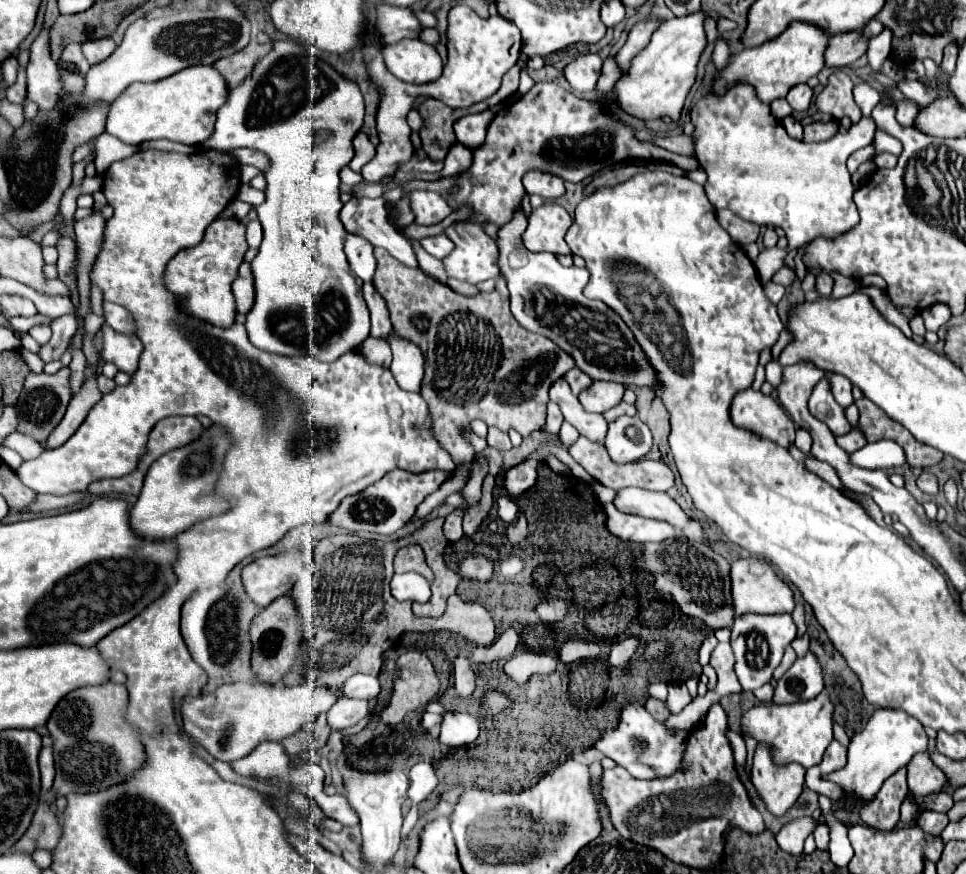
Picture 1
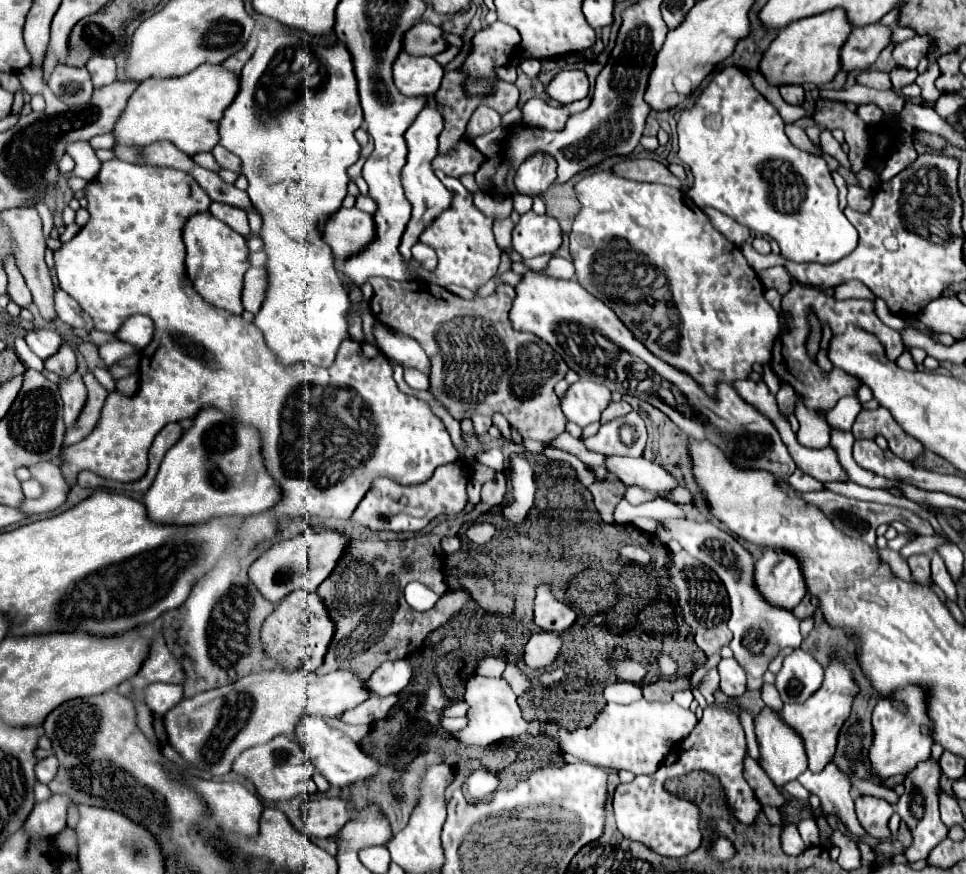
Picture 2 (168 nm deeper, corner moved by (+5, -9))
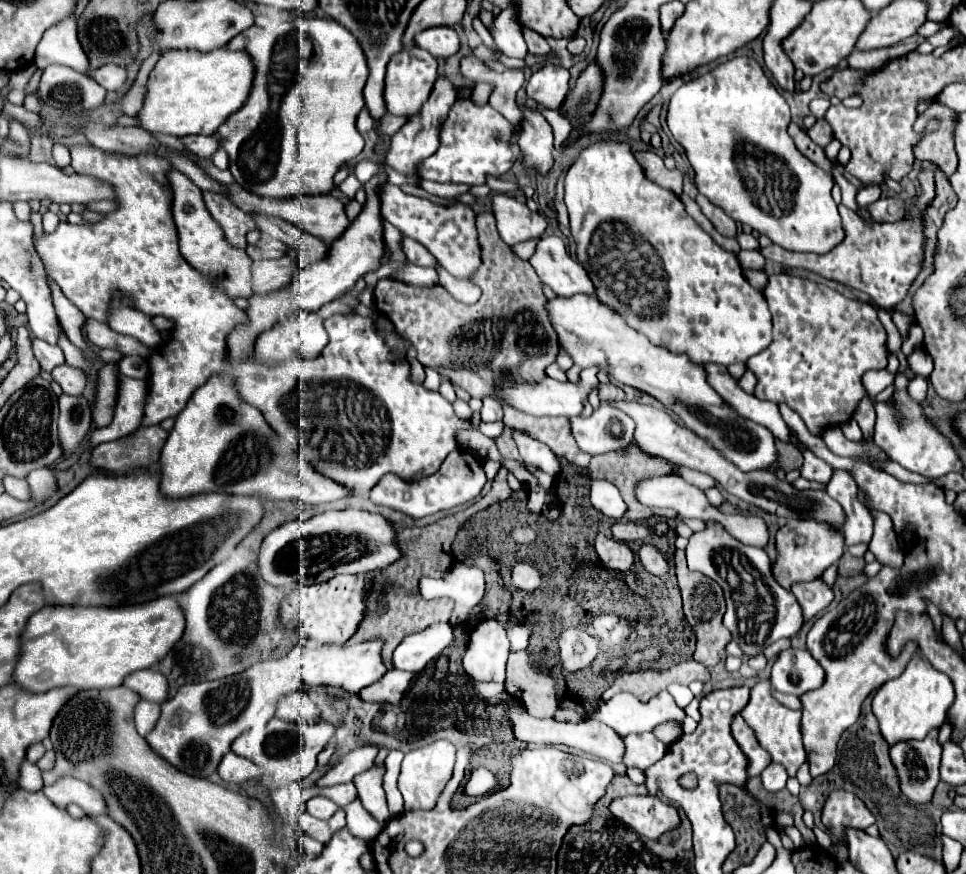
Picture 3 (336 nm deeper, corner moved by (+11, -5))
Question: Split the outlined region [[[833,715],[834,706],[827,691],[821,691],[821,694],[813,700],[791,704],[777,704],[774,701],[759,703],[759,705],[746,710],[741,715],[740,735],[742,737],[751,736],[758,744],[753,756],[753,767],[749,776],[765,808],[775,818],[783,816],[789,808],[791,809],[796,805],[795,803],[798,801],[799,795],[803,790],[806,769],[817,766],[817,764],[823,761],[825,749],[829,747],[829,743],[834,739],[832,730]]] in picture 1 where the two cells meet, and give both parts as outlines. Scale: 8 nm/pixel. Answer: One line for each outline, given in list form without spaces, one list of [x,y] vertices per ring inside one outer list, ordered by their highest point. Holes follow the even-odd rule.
[[[821,691],[813,700],[791,704],[759,703],[741,715],[740,735],[751,736],[758,746],[767,745],[775,765],[795,762],[808,769],[823,761],[825,749],[834,739],[833,715],[834,706],[827,691]]]
[[[760,745],[753,756],[750,778],[765,808],[775,818],[793,808],[802,793],[806,769],[792,762],[775,765],[767,745]]]

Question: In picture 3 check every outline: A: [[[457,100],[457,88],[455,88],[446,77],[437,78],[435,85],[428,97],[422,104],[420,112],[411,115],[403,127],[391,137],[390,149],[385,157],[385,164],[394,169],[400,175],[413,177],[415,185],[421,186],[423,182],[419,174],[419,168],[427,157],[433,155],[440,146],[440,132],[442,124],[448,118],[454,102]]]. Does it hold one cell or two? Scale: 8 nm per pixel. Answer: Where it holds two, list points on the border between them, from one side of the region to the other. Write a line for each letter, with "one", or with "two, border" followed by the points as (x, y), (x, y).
A: one

